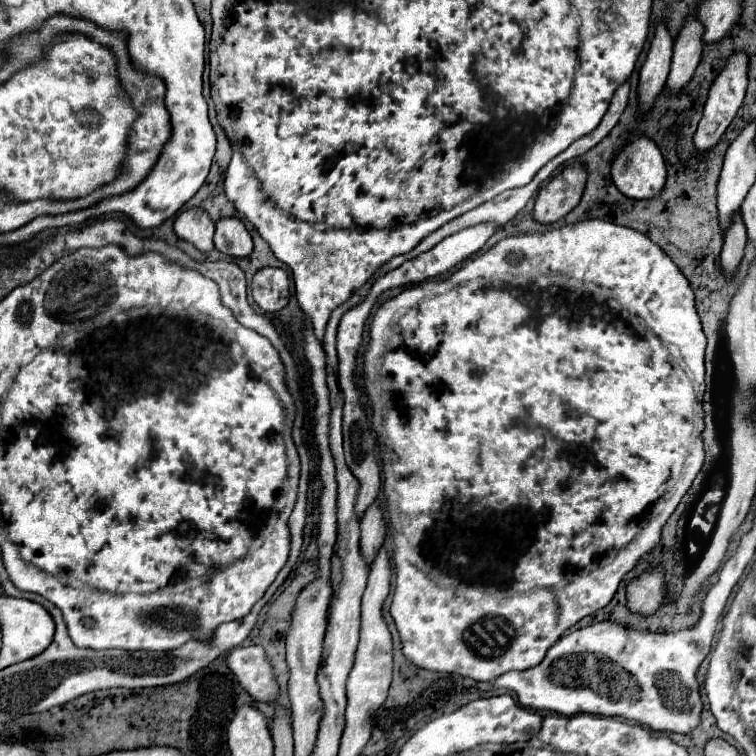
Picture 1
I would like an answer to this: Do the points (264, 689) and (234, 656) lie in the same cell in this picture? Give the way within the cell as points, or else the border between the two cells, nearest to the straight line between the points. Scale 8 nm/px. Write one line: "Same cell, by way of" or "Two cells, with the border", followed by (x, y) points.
Same cell, by way of (256, 686)

